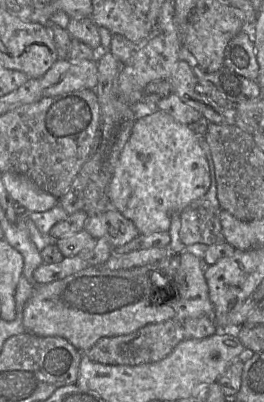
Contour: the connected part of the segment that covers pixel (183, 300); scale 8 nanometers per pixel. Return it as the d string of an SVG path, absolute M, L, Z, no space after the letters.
M184 250L181 253L171 253L166 258L147 265L110 270L104 264L88 267L52 283L34 286L33 294L23 311L25 332L41 337L65 338L75 348L85 353L101 338L127 335L148 324L183 322L187 318L213 316L214 307L204 277L205 268L209 265L205 265L202 259Z

